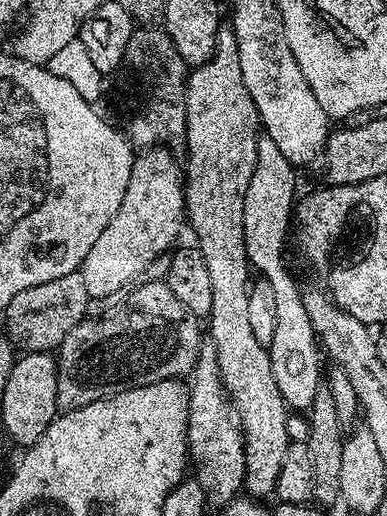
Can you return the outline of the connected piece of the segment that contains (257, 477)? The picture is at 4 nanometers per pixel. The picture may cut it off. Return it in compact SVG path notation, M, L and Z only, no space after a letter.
M222 24L218 27L218 35L216 36L216 48L214 54L208 59L203 66L195 66L189 71L186 80L186 141L184 143L184 151L186 150L187 158L184 158L184 193L186 196L186 212L185 217L188 219L188 226L194 229L196 245L200 253L204 256L204 261L208 264L208 273L210 274L212 283L212 312L208 315L208 323L210 322L210 342L209 345L214 351L214 358L218 361L218 374L222 377L222 385L226 387L226 393L229 401L232 403L234 413L238 415L238 421L242 427L242 447L244 448L244 456L246 457L246 481L244 483L244 490L249 497L255 500L266 500L266 497L275 493L278 477L280 476L280 464L284 464L284 456L288 452L291 444L291 436L288 432L288 424L286 423L288 417L288 407L284 399L281 398L280 389L276 386L275 377L272 376L272 364L269 363L269 352L267 347L260 344L260 340L256 340L256 335L252 332L252 324L248 317L248 296L250 295L250 288L252 285L252 267L248 256L245 254L244 242L244 196L248 190L248 184L251 183L252 172L256 169L257 156L257 140L260 133L260 123L258 121L258 109L252 100L252 96L248 92L248 88L244 88L244 72L240 72L240 48L236 44L236 36L233 29L229 25Z

